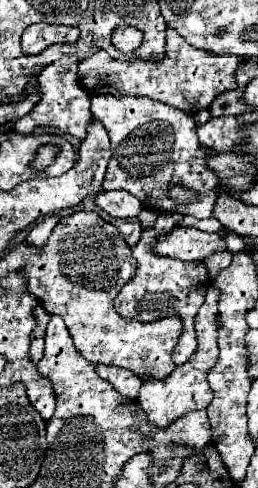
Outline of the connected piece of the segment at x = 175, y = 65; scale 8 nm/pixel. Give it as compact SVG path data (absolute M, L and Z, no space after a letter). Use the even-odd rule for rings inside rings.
M169 27L163 59L117 61L111 59L107 51L97 51L79 63L79 85L89 93L89 97L145 95L149 99L157 99L165 105L177 107L187 115L197 115L199 111L207 109L219 93L237 87L233 73L239 61L241 59L235 55L211 55L209 51L199 51L191 47L175 29Z

